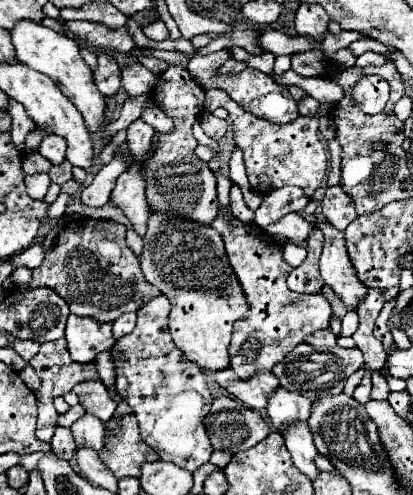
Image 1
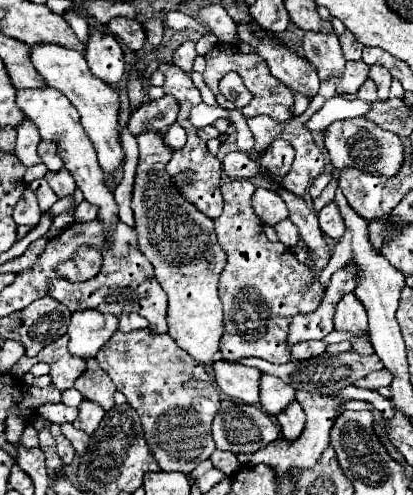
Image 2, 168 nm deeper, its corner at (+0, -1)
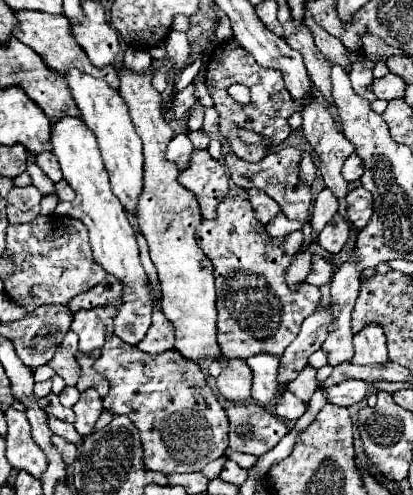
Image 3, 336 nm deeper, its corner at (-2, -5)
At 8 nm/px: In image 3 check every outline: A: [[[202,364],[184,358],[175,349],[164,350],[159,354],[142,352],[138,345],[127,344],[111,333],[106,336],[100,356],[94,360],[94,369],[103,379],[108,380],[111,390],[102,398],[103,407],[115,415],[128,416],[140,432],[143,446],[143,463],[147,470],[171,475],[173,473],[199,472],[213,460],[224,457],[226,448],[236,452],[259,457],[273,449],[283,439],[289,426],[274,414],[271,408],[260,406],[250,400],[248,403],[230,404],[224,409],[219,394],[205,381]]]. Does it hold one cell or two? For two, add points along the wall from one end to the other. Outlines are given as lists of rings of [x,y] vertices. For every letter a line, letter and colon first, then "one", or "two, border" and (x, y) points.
A: two, border (226, 409), (228, 428), (228, 447)

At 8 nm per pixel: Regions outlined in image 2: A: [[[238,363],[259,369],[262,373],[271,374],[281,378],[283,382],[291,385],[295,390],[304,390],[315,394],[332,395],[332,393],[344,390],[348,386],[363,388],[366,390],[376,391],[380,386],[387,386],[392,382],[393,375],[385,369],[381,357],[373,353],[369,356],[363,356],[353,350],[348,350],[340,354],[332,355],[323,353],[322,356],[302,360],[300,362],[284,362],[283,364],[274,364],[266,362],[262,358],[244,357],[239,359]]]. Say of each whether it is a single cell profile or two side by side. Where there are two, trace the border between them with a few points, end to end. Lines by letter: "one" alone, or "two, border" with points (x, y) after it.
A: two, border (384, 368), (367, 373), (353, 384)

